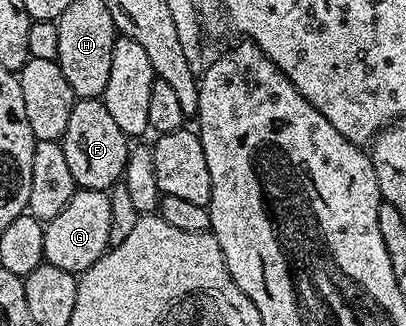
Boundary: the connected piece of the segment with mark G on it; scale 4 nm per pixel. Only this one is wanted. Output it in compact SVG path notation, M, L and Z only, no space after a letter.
M78 188L74 197L56 214L56 218L44 224L45 263L60 266L60 270L68 270L81 274L111 247L110 231L114 228L114 208L110 205L106 192L97 192L91 188Z

